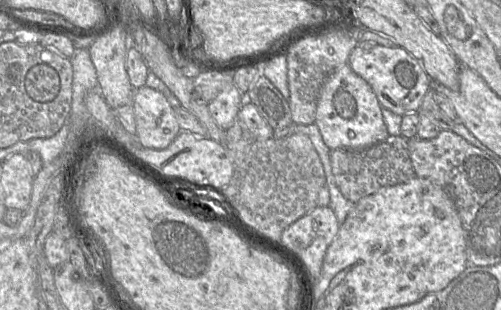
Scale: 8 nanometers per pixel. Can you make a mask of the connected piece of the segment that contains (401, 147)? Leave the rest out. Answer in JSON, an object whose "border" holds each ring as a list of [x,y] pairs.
{"border":[[[389,135],[384,141],[364,150],[331,150],[330,162],[336,186],[352,203],[381,188],[407,182],[416,176],[408,151],[408,140],[402,136]]]}

